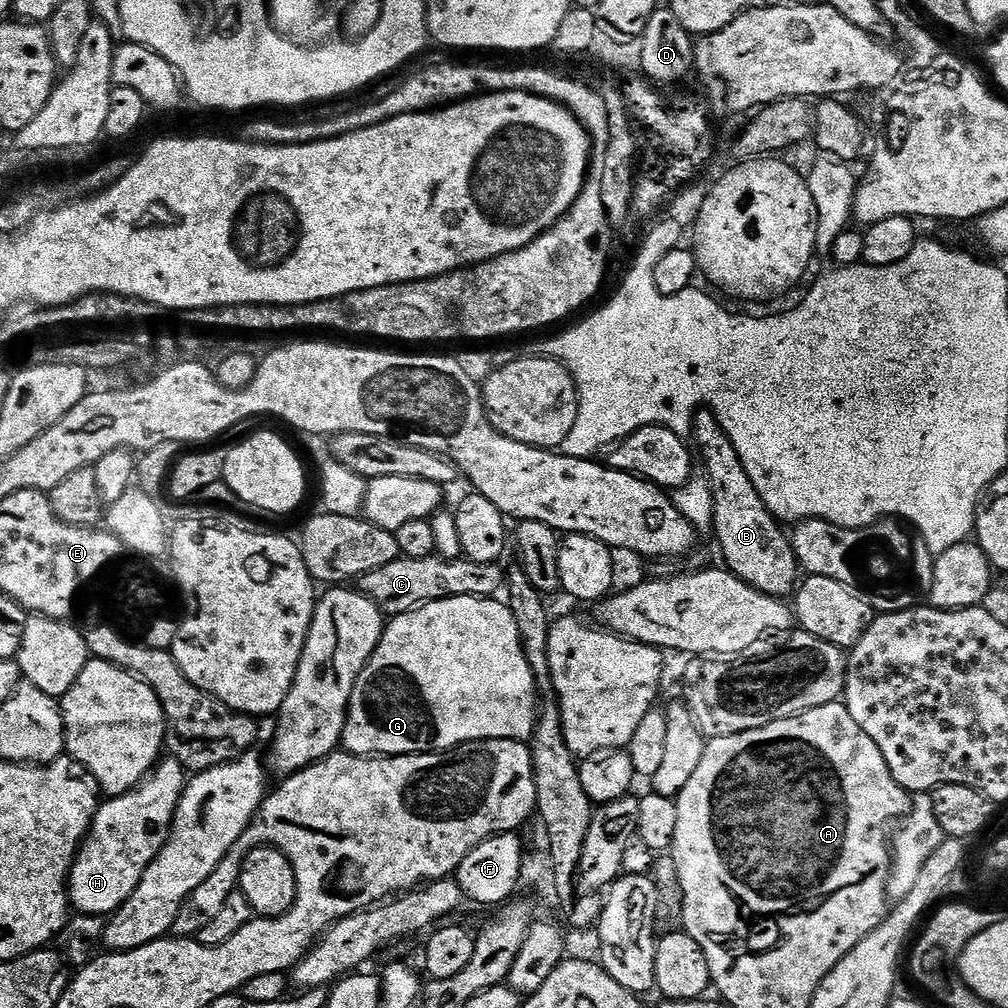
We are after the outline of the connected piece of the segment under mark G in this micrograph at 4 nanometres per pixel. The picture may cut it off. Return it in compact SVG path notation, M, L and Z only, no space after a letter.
M455 596L445 600L435 600L412 612L391 617L385 623L384 633L374 654L368 659L362 674L358 674L356 679L356 685L348 703L348 717L342 741L343 751L349 752L352 756L383 758L385 756L418 756L450 752L454 748L459 748L461 744L475 744L478 740L531 741L538 719L536 679L530 670L530 662L526 662L526 654L518 634L518 622L514 622L514 614L508 608L507 603L500 601L499 604L498 601L499 599L483 596Z

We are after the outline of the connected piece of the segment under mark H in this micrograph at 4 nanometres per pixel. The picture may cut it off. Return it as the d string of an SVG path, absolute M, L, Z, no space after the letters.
M164 758L152 769L148 779L139 788L133 788L124 796L105 799L97 807L96 817L92 819L92 827L84 837L80 851L72 861L72 869L68 872L68 903L77 913L107 918L124 905L130 894L134 894L150 862L154 862L154 858L162 850L162 846L166 846L168 837L172 835L172 824L176 821L178 802L184 792L185 783L184 765L176 759Z

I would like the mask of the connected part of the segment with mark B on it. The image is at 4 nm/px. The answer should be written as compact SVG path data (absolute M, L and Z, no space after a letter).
M707 410L697 412L692 422L691 443L700 447L700 456L704 459L704 468L708 485L712 488L712 514L714 517L714 537L720 543L720 552L724 555L723 563L727 571L733 572L742 582L746 582L754 590L767 596L788 598L795 593L798 581L802 576L802 569L796 560L792 549L792 542L787 531L783 532L781 521L762 502L758 490L754 490L754 482L750 482L750 474L746 474L746 466L742 466L742 458L738 458L738 450L734 450L734 442L722 430L716 415Z

